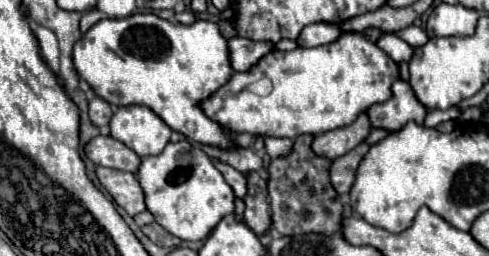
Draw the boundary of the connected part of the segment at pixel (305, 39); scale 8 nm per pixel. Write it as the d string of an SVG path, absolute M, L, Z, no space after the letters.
M314 23L302 29L300 37L298 37L298 45L300 47L318 47L318 45L326 45L326 43L334 43L334 39L338 39L338 35L342 35L340 25L336 23Z

